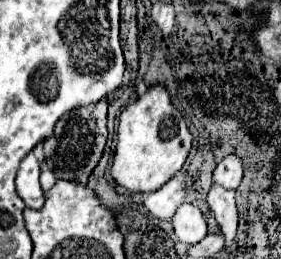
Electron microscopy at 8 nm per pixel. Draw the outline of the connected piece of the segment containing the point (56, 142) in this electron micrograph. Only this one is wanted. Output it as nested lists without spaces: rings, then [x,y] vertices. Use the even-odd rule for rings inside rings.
[[[103,97],[93,105],[85,105],[81,109],[73,109],[73,113],[65,113],[65,117],[57,121],[53,137],[47,137],[43,141],[45,159],[49,169],[57,175],[57,179],[77,181],[85,185],[91,171],[97,167],[103,155],[105,143],[107,143],[107,99]]]

